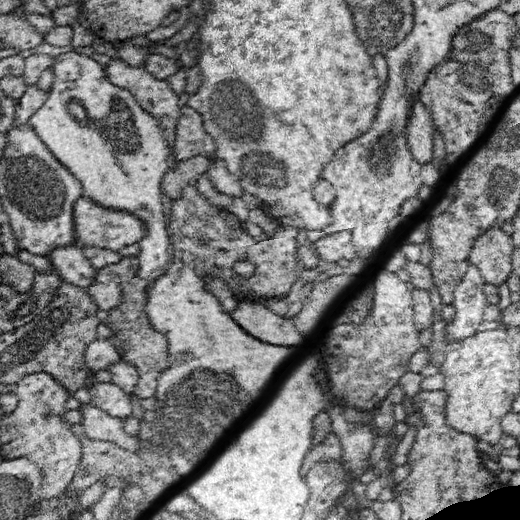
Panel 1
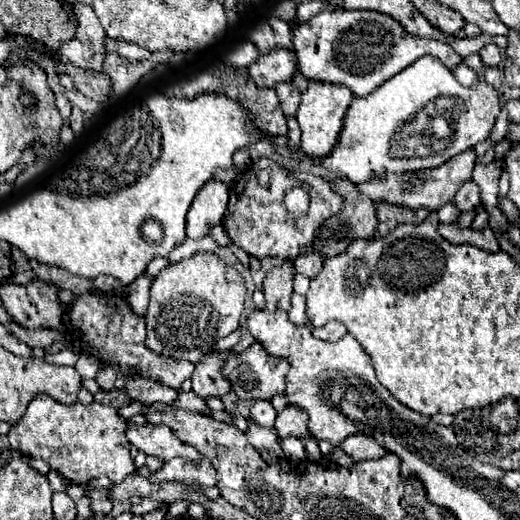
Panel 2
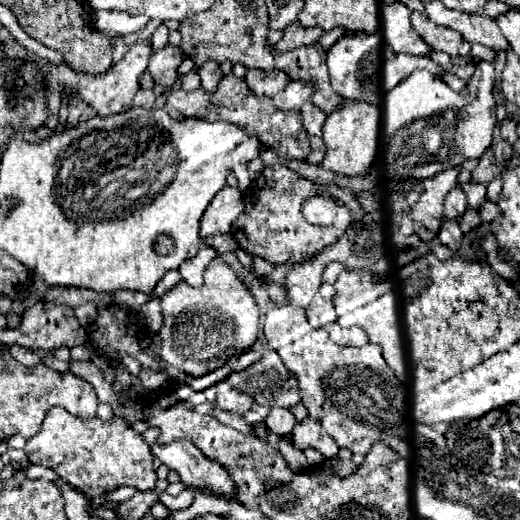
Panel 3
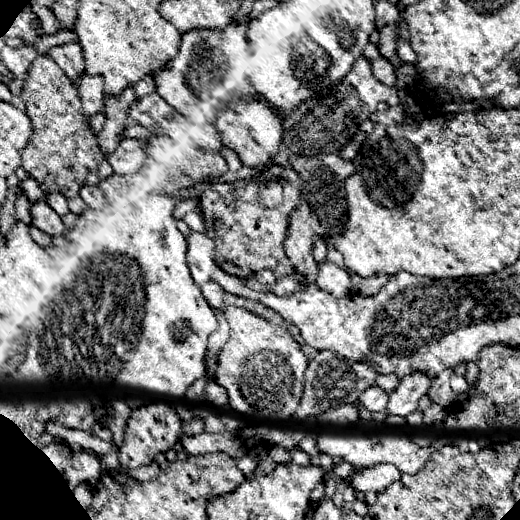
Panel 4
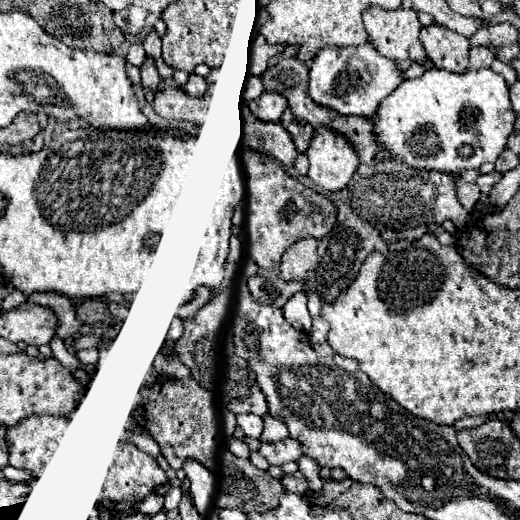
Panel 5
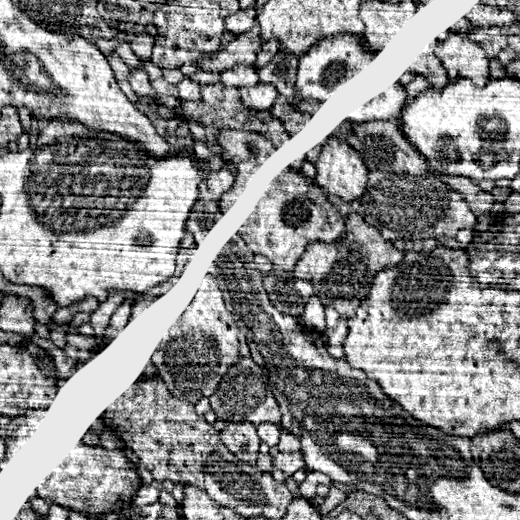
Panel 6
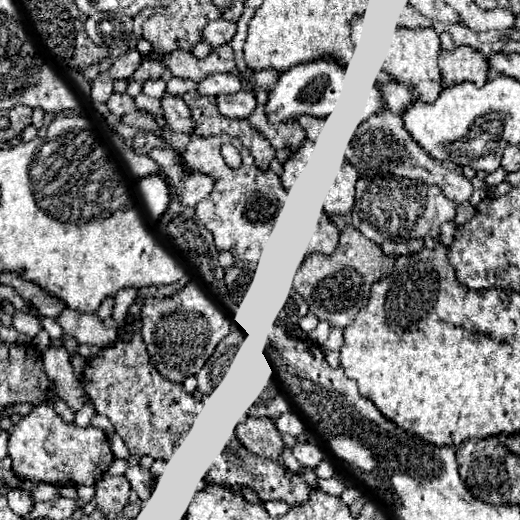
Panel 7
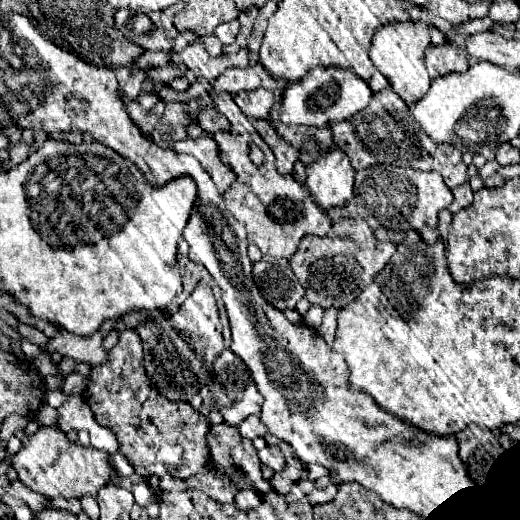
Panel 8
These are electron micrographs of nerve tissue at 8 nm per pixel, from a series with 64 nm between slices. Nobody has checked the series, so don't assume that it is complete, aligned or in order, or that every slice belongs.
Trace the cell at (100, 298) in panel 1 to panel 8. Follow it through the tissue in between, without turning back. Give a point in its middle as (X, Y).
(236, 80)

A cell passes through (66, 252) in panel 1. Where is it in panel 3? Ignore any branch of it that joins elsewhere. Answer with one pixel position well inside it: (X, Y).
(295, 96)

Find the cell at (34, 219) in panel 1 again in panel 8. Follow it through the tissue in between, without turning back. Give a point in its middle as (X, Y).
(327, 94)

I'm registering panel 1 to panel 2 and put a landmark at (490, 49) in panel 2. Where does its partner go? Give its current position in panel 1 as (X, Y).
(10, 68)

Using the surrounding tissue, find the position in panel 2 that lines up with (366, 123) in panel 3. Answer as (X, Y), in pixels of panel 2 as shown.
(337, 110)

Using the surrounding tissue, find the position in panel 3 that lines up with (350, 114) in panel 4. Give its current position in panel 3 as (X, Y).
(399, 208)

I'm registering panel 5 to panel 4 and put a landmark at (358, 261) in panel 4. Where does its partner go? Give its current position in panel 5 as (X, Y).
(327, 318)

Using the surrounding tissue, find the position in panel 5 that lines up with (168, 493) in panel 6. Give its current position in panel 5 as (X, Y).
(180, 482)

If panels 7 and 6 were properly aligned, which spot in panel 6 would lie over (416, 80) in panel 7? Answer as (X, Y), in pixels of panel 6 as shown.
(418, 80)

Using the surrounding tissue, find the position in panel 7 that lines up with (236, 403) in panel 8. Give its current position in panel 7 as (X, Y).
(268, 402)

